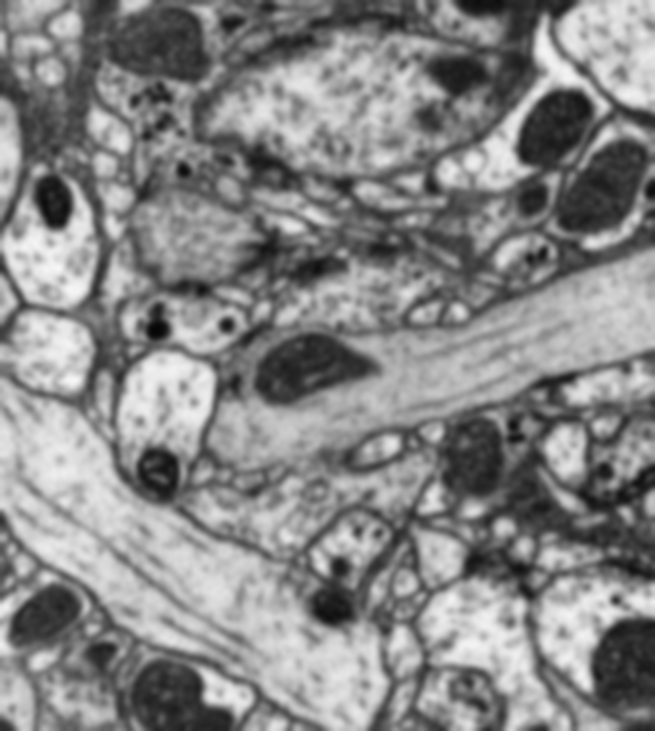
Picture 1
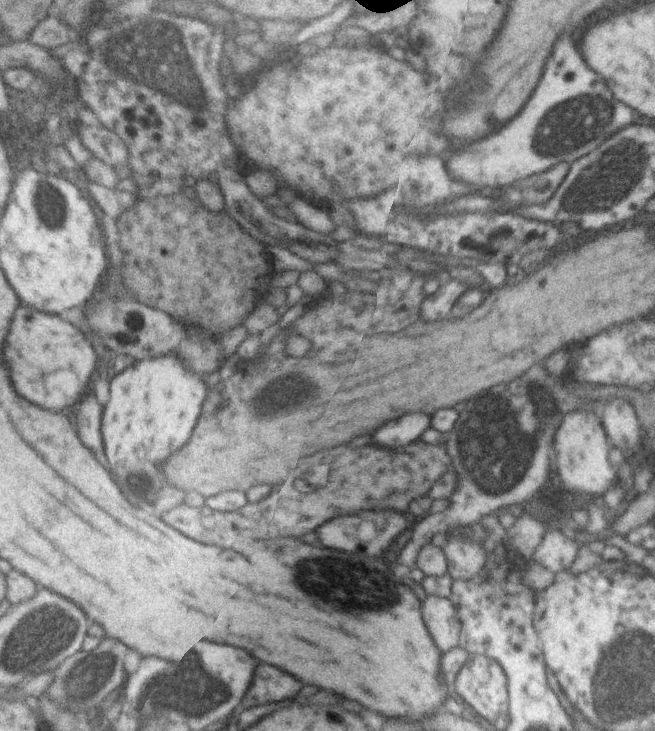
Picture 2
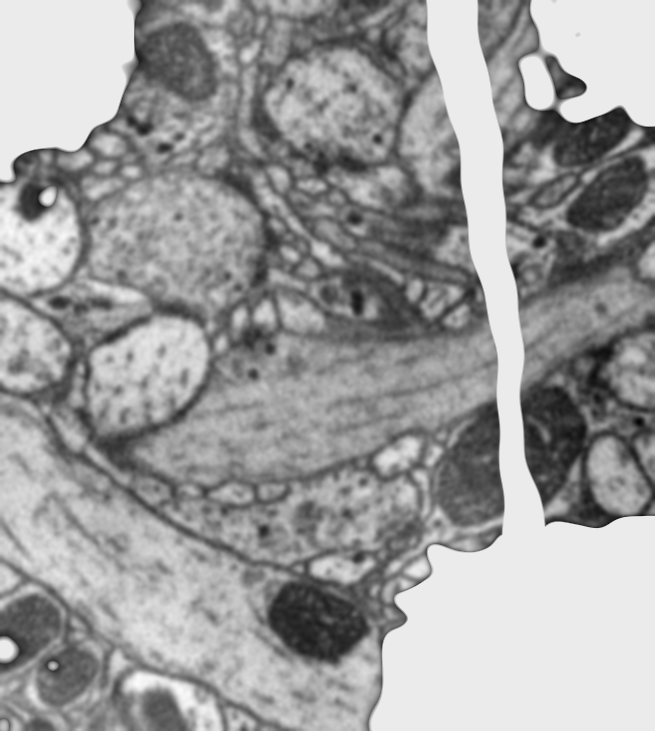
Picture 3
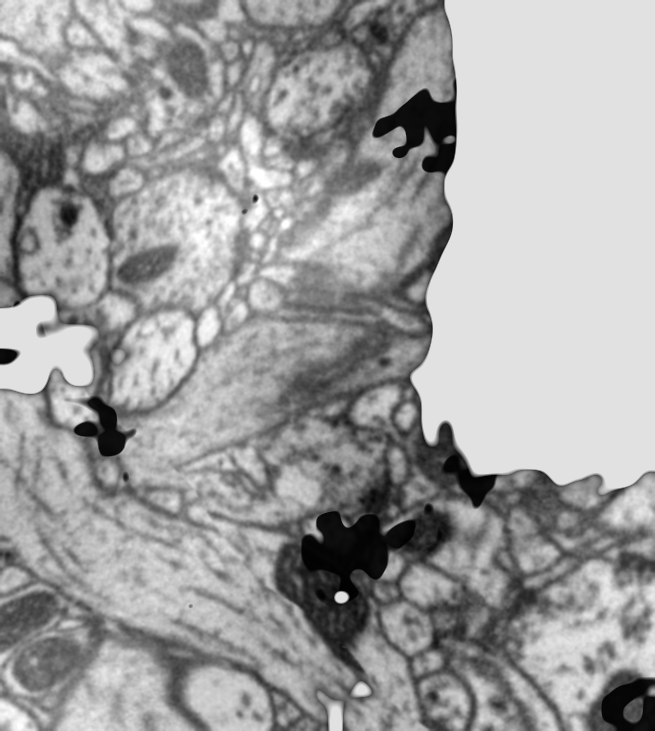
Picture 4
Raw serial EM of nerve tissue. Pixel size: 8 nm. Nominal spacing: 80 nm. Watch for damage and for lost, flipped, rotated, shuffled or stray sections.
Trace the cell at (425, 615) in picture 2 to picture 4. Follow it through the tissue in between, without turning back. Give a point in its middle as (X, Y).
(408, 628)

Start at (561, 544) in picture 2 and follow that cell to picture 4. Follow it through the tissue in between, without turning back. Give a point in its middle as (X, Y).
(534, 553)

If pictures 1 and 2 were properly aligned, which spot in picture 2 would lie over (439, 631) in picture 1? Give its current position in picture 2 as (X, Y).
(468, 613)

